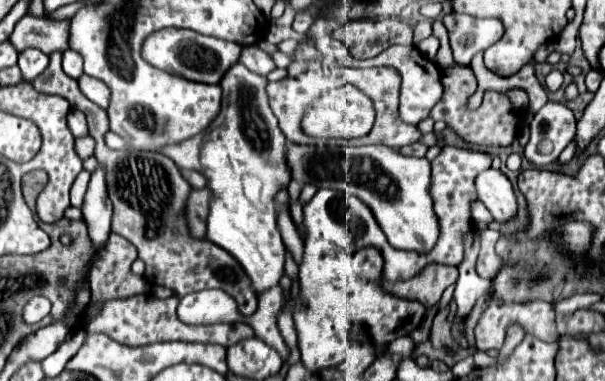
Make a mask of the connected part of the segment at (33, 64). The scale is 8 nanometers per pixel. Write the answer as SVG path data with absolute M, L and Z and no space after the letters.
M24 49L18 55L18 67L22 69L22 75L26 81L34 79L34 75L42 73L48 65L48 55L44 55L40 49Z

